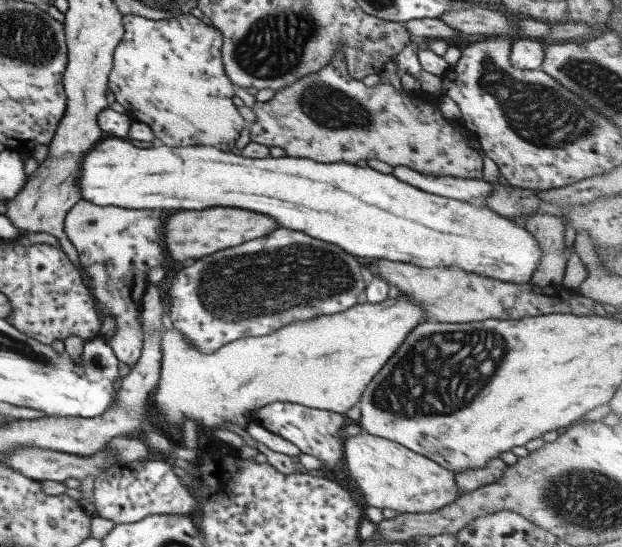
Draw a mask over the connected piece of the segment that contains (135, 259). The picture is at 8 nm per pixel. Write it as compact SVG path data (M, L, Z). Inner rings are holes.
M79 200L67 213L64 229L69 242L78 253L79 266L83 270L96 301L99 315L103 318L110 314L116 322L116 329L109 340L109 346L114 350L115 357L133 368L142 353L144 333L141 329L140 311L142 296L148 288L148 272L165 262L163 248L163 210L125 210L119 206L97 206L88 200Z

